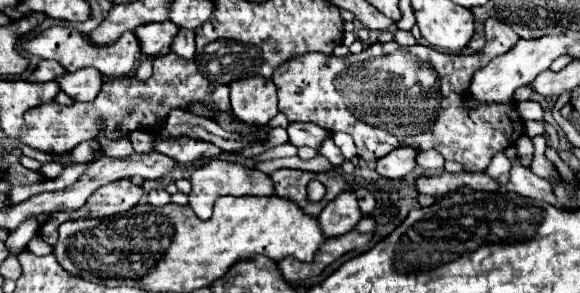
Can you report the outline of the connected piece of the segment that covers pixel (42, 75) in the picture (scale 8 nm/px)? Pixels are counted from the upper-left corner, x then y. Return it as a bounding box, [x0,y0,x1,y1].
[27,60,67,82]

